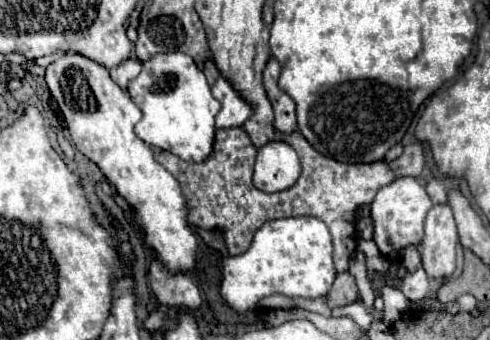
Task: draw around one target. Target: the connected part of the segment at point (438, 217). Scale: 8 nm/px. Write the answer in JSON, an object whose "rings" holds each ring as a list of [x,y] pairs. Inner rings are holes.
{"rings":[[[434,205],[426,217],[424,223],[424,239],[420,245],[420,257],[422,257],[422,267],[428,275],[428,279],[448,279],[454,269],[456,269],[456,243],[458,243],[458,233],[456,233],[456,223],[450,213],[448,205]]]}

